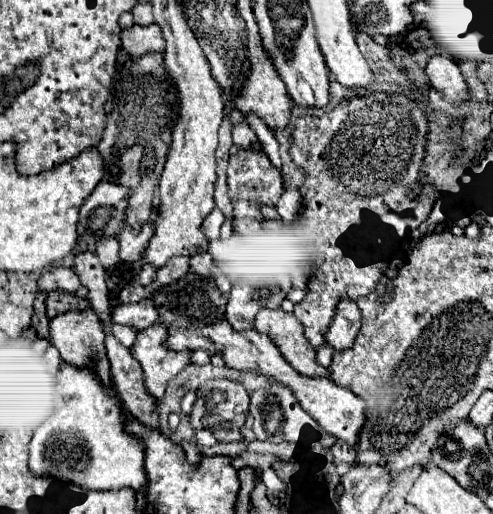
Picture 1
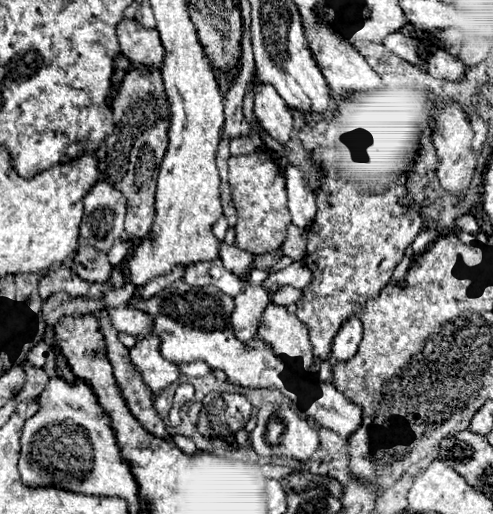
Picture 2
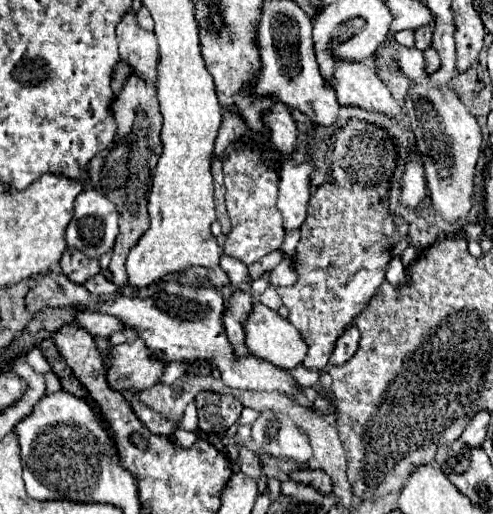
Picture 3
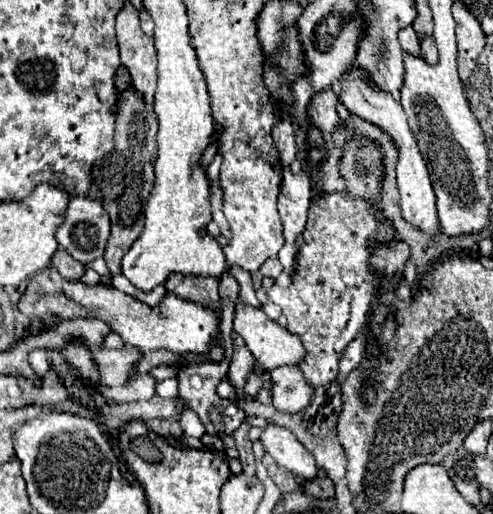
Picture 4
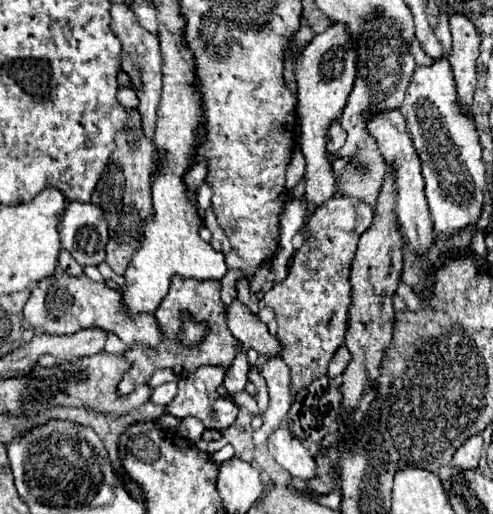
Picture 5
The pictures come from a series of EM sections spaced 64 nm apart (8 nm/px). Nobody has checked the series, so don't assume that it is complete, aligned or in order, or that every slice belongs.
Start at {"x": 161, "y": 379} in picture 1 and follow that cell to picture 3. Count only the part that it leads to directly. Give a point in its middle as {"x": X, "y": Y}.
{"x": 131, "y": 367}

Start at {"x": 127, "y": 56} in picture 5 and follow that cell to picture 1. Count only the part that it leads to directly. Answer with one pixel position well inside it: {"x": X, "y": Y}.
{"x": 138, "y": 41}

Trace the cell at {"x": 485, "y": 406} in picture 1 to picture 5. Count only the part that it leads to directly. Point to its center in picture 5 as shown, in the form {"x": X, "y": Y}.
{"x": 468, "y": 458}

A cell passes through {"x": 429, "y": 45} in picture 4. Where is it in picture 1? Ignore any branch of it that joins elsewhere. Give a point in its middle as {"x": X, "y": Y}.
{"x": 443, "y": 73}

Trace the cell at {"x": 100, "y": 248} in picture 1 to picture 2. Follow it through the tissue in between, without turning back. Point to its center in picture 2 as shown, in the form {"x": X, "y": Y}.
{"x": 117, "y": 253}

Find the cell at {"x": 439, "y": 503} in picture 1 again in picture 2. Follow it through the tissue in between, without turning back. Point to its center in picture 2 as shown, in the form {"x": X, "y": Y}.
{"x": 440, "y": 489}

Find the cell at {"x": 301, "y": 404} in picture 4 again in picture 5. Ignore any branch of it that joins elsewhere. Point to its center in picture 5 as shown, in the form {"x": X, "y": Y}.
{"x": 277, "y": 374}

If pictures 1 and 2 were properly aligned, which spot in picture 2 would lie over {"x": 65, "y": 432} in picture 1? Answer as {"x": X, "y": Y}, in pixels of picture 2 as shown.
{"x": 61, "y": 429}

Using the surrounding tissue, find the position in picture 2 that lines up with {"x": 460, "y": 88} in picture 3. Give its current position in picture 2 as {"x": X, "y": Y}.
{"x": 468, "y": 86}

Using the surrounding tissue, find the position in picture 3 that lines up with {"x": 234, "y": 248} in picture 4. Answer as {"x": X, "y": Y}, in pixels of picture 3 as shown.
{"x": 233, "y": 246}

